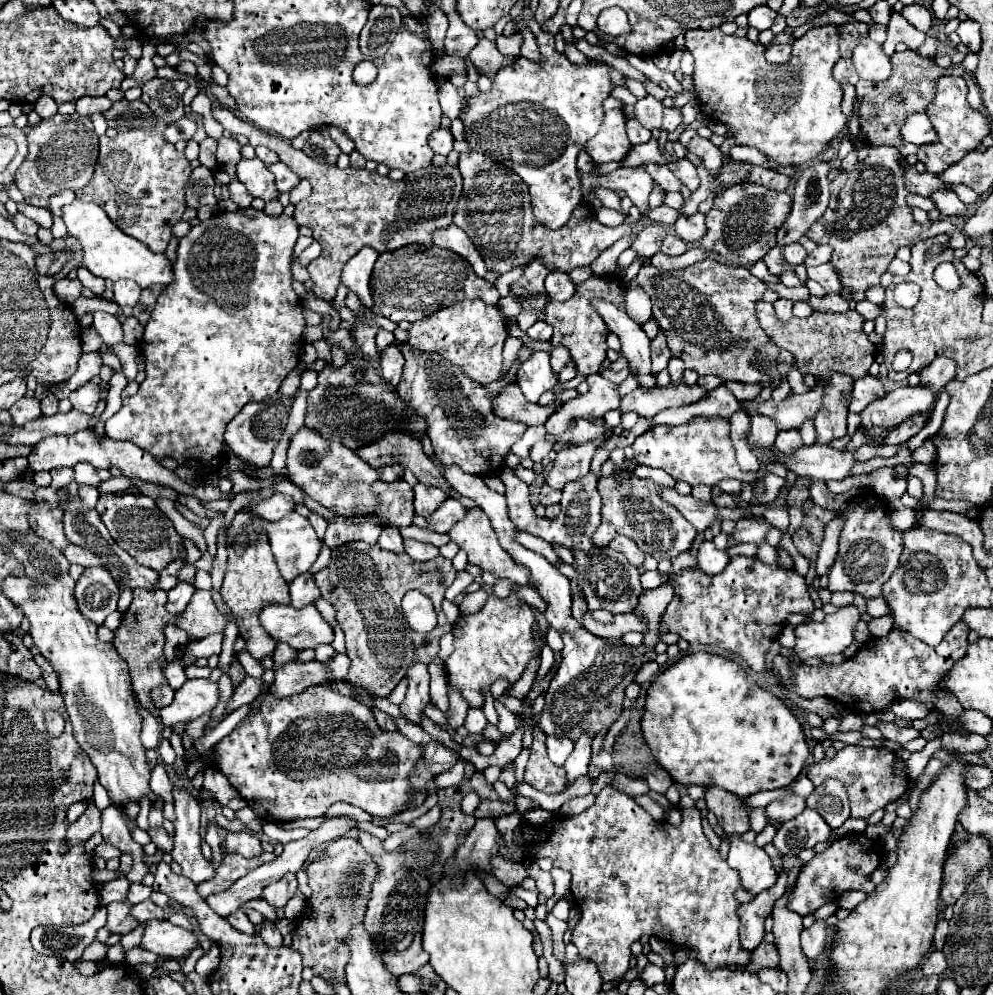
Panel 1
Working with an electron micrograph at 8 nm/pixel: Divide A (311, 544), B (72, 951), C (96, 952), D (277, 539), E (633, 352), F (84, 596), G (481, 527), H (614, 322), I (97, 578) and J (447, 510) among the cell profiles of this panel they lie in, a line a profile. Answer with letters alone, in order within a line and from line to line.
A D
B
C
E H
F I
G
J

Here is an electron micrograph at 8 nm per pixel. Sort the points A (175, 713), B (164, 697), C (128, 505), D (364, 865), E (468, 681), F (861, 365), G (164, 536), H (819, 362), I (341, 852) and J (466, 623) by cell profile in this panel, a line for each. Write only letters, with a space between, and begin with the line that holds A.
A
B
C G
D I
E J
F H

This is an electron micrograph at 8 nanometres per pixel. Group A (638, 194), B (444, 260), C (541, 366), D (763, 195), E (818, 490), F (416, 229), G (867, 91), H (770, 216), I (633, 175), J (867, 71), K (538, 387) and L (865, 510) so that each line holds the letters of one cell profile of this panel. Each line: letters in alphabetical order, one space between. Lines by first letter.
A I
B
C K
D H
E L
F
G
J

